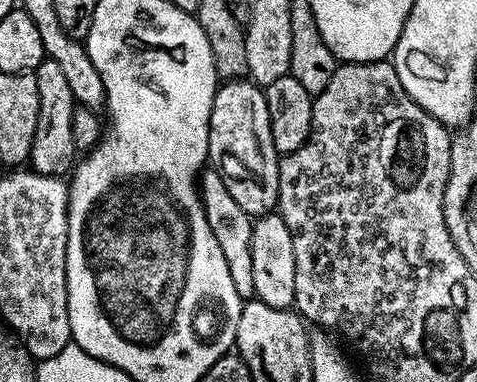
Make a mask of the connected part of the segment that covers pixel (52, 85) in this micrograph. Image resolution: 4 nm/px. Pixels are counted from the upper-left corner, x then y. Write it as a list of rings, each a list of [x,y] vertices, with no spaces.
[[[46,57],[32,73],[39,88],[39,124],[35,124],[35,140],[31,140],[28,165],[34,174],[60,178],[72,171],[79,154],[75,139],[71,137],[71,116],[75,105],[73,93],[55,60]]]

